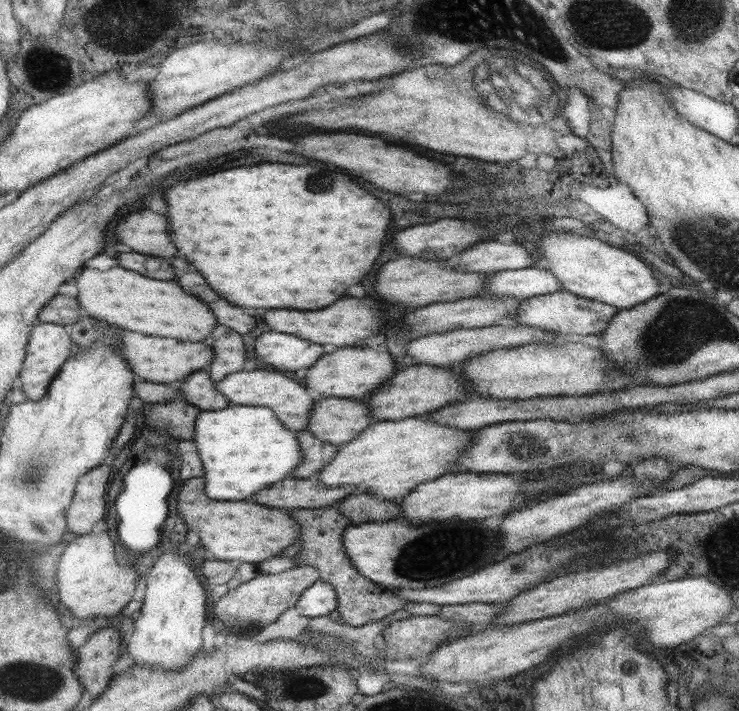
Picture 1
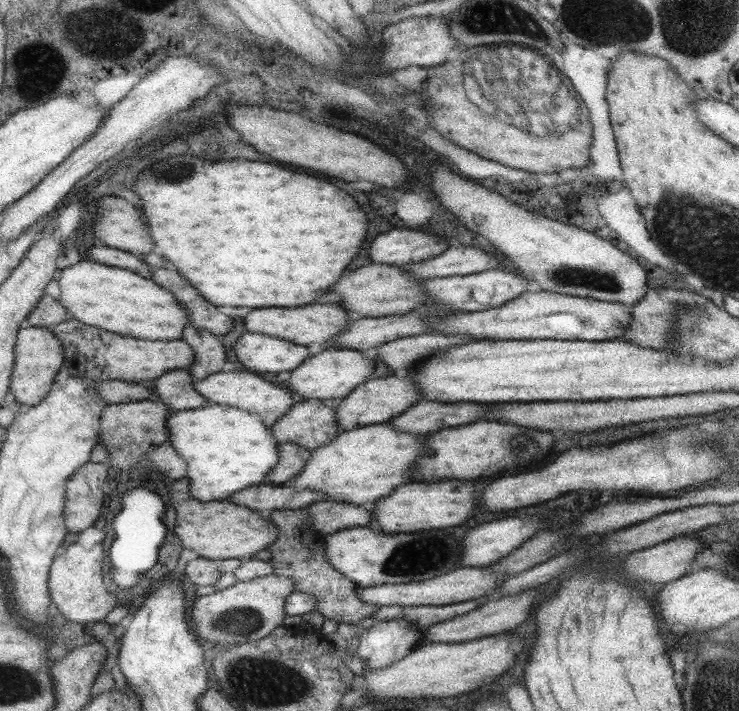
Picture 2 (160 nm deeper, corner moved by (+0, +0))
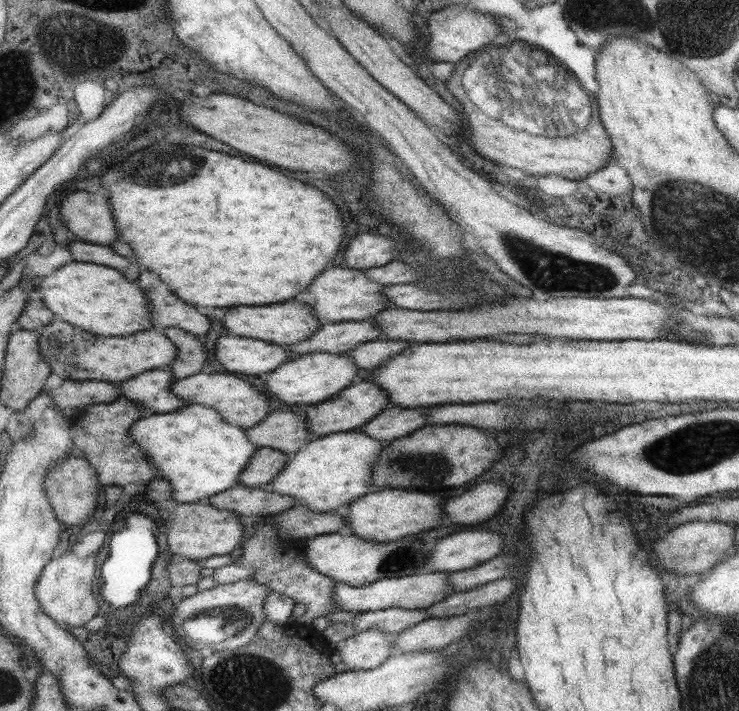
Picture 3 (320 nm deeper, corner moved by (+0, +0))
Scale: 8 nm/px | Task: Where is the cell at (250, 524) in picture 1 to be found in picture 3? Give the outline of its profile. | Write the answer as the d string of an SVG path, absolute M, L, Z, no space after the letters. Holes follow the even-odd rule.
M151 479L142 487L145 500L149 500L161 514L165 534L167 534L167 550L172 554L191 560L204 560L217 554L229 554L238 548L238 542L243 534L243 518L230 510L219 510L203 502L181 503L172 499L171 485L163 479Z

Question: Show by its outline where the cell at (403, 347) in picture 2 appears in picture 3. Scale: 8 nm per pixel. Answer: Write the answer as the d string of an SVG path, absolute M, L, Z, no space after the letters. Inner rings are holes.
M384 340L365 341L356 344L345 354L352 360L356 368L371 370L381 361L387 360L391 354L399 352L403 348L403 340Z

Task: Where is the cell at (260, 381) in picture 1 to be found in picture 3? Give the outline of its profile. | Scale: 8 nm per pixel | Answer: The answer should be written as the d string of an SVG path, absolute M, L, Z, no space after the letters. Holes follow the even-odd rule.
M199 371L191 376L175 379L171 383L171 392L180 398L185 405L198 404L212 408L227 424L250 427L262 419L269 410L269 401L247 381L235 377L233 373L209 373Z

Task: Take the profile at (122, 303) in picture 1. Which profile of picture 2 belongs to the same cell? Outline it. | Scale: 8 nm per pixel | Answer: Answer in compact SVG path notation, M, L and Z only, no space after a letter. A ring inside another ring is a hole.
M83 260L61 270L57 278L60 294L56 301L73 319L87 326L143 340L163 340L179 339L181 328L187 324L183 308L167 290L159 290L153 282L129 270Z

